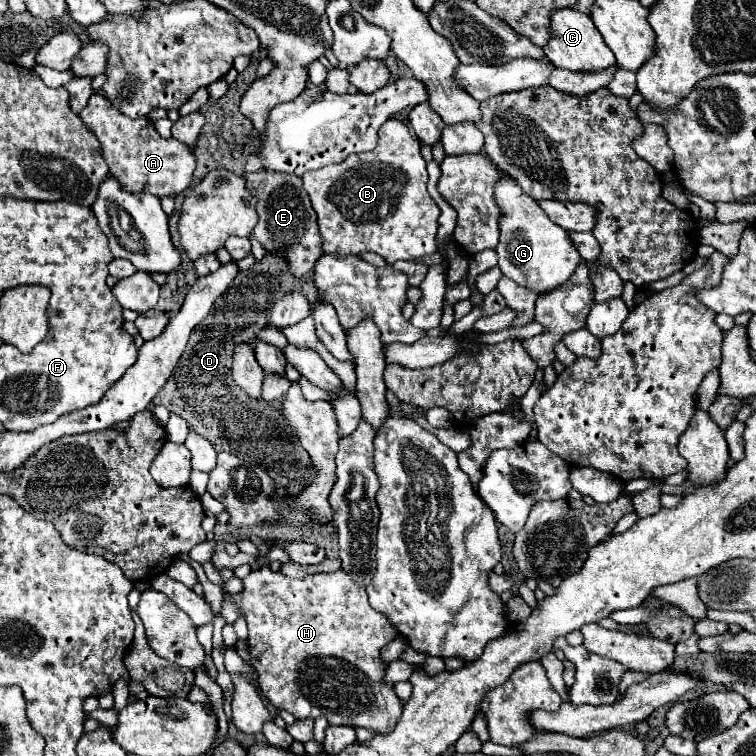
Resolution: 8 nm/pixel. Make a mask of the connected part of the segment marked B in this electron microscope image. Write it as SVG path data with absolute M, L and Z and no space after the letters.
M390 118L380 128L378 146L370 152L354 154L344 160L344 164L332 164L330 168L320 168L318 172L306 172L302 176L304 188L312 200L312 206L318 214L318 226L324 240L324 252L342 252L342 254L362 254L376 252L386 262L394 264L396 260L412 260L418 256L436 252L436 230L440 208L430 198L426 190L428 172L426 162L420 154L420 142L412 142L408 128L402 120Z

